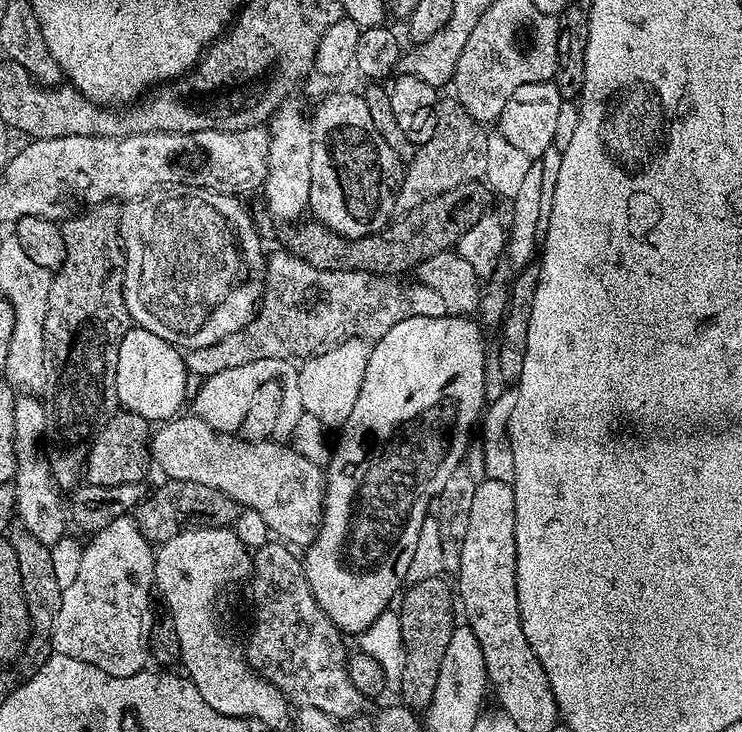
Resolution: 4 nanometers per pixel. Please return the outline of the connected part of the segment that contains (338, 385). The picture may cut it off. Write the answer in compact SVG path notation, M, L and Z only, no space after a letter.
M352 336L346 342L326 350L326 354L309 356L299 365L300 377L296 388L300 391L300 408L309 412L324 424L325 429L339 429L350 418L354 402L358 402L358 390L366 378L366 362L370 362L372 344L362 336Z

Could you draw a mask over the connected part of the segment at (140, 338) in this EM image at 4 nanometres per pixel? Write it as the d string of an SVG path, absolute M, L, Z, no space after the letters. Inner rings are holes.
M129 327L118 346L116 367L116 398L125 412L133 412L150 422L167 422L181 411L184 399L189 399L190 373L186 356L176 345L150 334L145 328Z

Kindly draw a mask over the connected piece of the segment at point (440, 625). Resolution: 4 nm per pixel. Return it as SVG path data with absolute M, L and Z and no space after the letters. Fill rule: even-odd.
M443 575L409 583L398 604L402 642L404 643L404 676L398 691L404 695L403 703L413 710L427 709L434 698L434 686L438 686L438 670L442 658L446 658L446 646L450 646L450 634L458 627L458 612L452 609L454 588L444 581Z

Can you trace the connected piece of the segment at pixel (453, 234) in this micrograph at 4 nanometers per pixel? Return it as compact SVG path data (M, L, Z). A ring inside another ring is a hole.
M483 179L462 182L446 194L438 194L422 202L414 210L397 215L381 232L375 232L362 238L349 240L339 236L319 220L309 219L309 224L301 223L293 234L289 247L300 259L312 264L315 268L352 268L358 272L378 272L382 276L393 277L396 272L408 272L419 269L426 258L455 249L456 243L478 222L478 218L493 211L494 197Z

